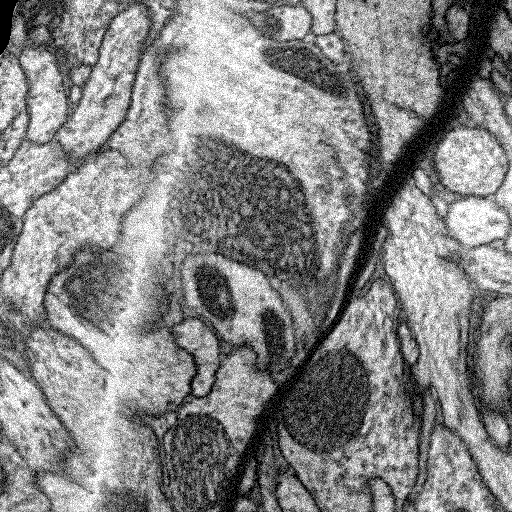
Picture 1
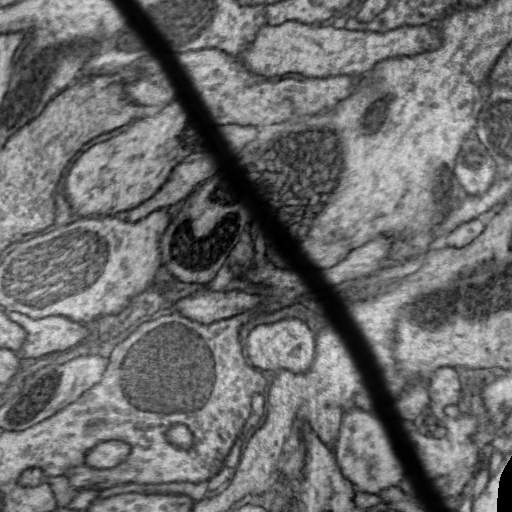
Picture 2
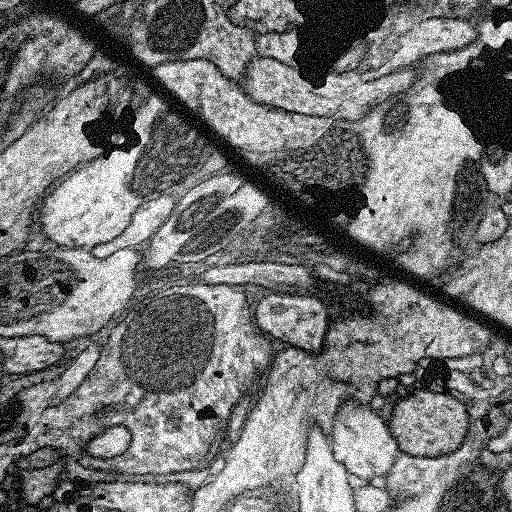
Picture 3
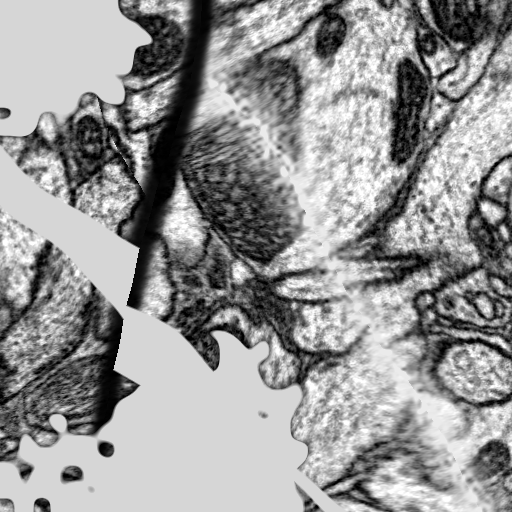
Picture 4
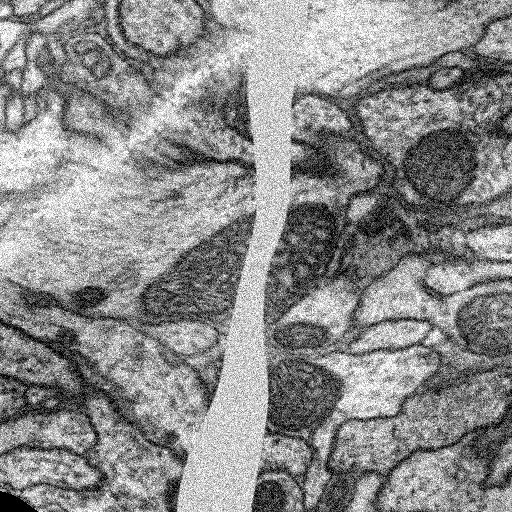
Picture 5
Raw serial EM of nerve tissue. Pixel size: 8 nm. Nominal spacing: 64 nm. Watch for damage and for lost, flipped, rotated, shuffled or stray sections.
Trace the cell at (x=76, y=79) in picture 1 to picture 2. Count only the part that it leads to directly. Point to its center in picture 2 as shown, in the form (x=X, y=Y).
(x=374, y=5)

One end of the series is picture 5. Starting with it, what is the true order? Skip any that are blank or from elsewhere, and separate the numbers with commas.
5, 4, 1, 3, 2

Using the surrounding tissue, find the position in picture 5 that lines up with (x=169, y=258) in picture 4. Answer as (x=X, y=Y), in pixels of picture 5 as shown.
(x=384, y=275)

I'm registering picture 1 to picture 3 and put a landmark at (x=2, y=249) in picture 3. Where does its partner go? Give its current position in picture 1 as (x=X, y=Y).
(x=153, y=461)

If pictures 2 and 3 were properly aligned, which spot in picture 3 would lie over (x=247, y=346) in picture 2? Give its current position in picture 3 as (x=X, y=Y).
(x=254, y=308)

